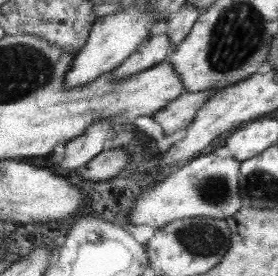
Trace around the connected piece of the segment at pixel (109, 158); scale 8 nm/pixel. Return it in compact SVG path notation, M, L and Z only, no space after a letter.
M111 148L110 150L101 150L94 155L86 164L76 167L71 177L75 178L78 173L80 178L89 179L89 181L103 181L103 179L111 179L118 174L119 169L125 167L125 163L129 161L129 151L119 148Z

